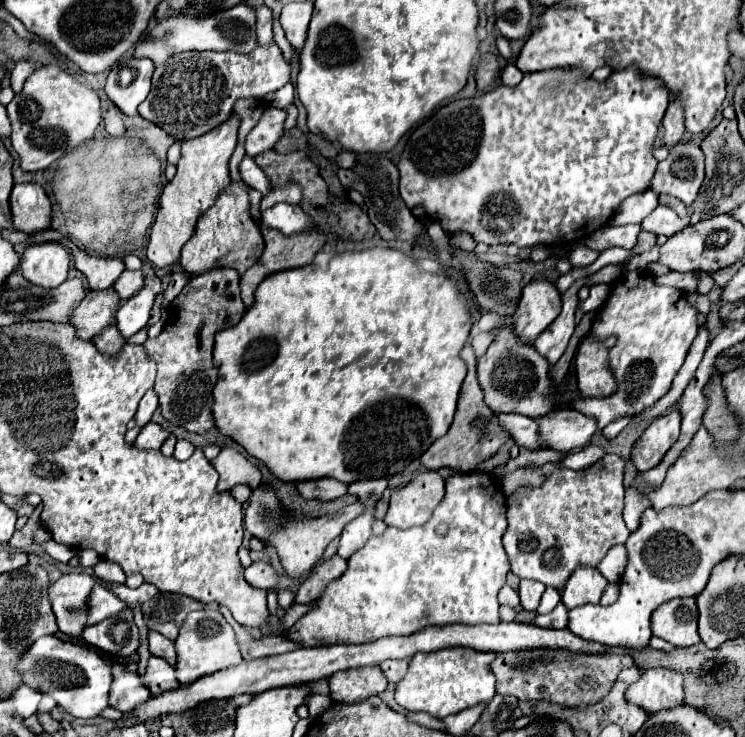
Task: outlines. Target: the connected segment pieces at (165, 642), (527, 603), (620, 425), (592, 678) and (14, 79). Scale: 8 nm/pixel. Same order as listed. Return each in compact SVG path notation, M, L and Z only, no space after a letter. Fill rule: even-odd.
M158 632L148 634L148 650L152 656L162 656L170 666L176 664L176 648L174 642L166 636L160 636Z
M522 580L522 582L520 582L520 588L518 588L522 608L524 608L524 610L530 610L530 612L536 612L544 590L546 590L544 584L540 584L540 582L536 582L536 580Z
M622 418L622 420L616 420L616 422L610 422L604 430L602 430L602 434L606 436L606 440L614 440L626 426L628 426L628 422L630 422L630 418Z
M532 648L498 654L490 664L490 670L496 676L498 694L510 694L518 700L550 700L570 708L584 708L602 700L618 674L632 664L634 660L630 654L586 654L562 648Z
M20 60L18 64L14 64L12 72L10 72L10 86L14 92L20 92L26 78L36 70L36 64L32 60Z

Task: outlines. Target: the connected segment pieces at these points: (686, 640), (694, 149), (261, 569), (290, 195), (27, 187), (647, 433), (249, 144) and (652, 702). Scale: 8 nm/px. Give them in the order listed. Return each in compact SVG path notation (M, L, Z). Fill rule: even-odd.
M674 598L652 614L652 634L674 646L698 644L700 636L696 624L698 608L694 598Z
M678 142L666 160L658 162L652 190L682 200L688 208L704 182L704 154L696 142Z
M254 562L250 568L246 568L244 572L244 578L250 586L254 588L272 588L276 584L276 572L270 564L264 564L264 562Z
M288 182L282 188L274 188L266 198L262 198L260 208L270 208L278 202L290 202L290 204L298 204L302 200L302 186L296 182Z
M16 184L10 194L12 222L22 232L46 230L52 222L52 202L40 184Z
M658 418L644 430L640 442L632 450L632 462L640 472L654 468L662 456L670 450L670 446L680 436L680 424L678 422L666 422L668 428L658 428Z
M266 108L262 112L262 118L258 120L258 124L248 132L244 148L248 156L258 156L264 150L270 150L278 138L284 132L284 118L286 118L286 110L282 108Z
M650 668L628 686L626 700L648 714L676 708L684 700L682 676L668 668Z

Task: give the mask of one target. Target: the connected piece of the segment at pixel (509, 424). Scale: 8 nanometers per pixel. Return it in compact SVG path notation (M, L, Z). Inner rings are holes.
M496 414L500 424L512 434L514 442L518 446L524 446L528 450L544 450L546 446L540 444L540 430L538 430L538 422L528 418L528 416L520 416L520 414Z

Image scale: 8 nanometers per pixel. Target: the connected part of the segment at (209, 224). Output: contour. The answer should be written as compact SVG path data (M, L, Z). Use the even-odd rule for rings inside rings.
M232 180L218 196L216 204L198 218L194 236L182 248L180 264L190 274L202 274L214 268L234 268L244 274L264 252L264 238L260 226L250 216L250 186L242 180Z

